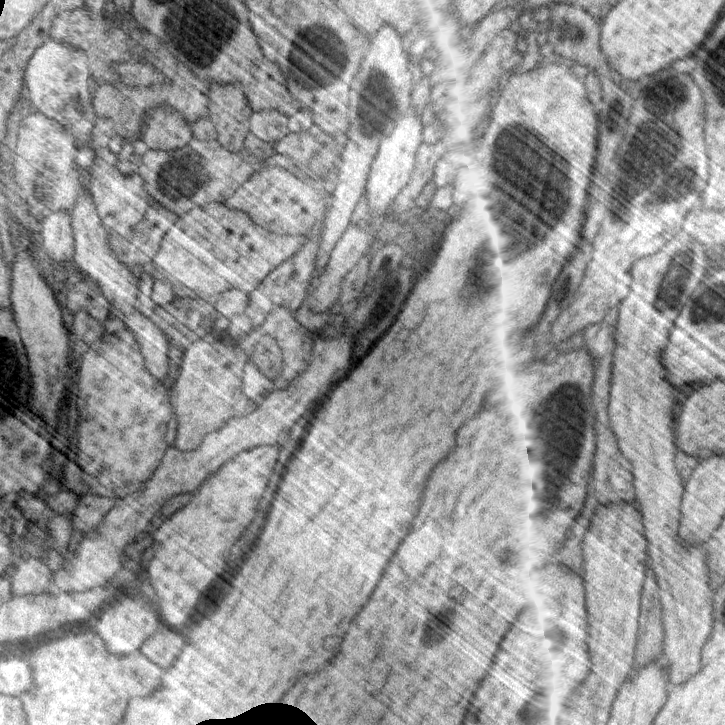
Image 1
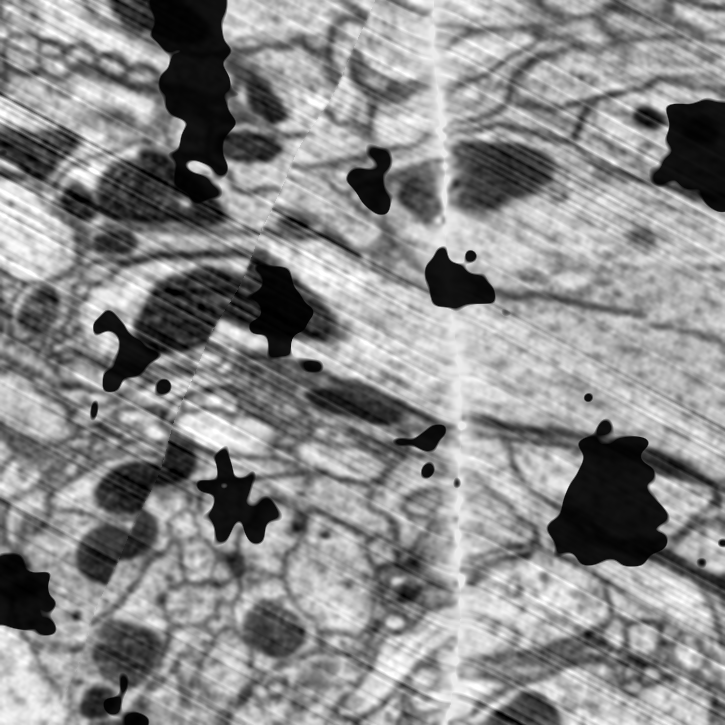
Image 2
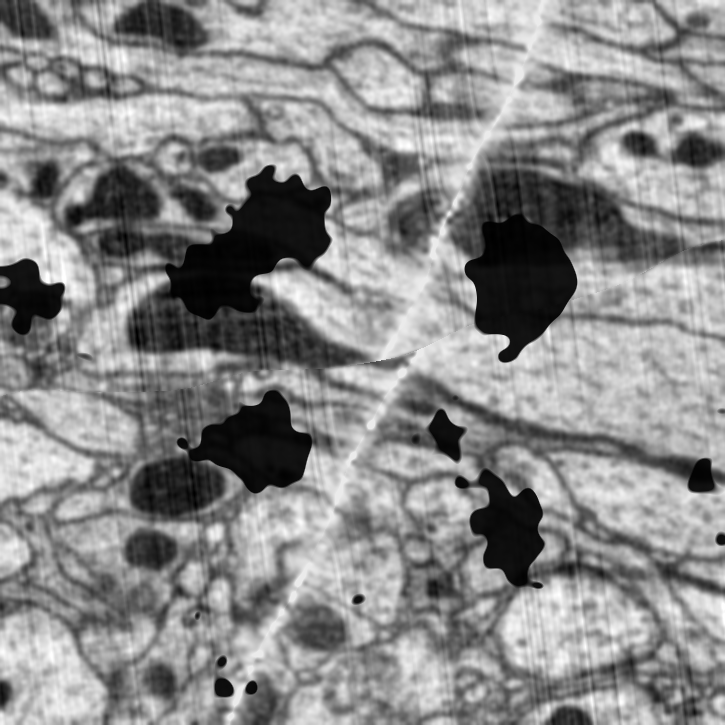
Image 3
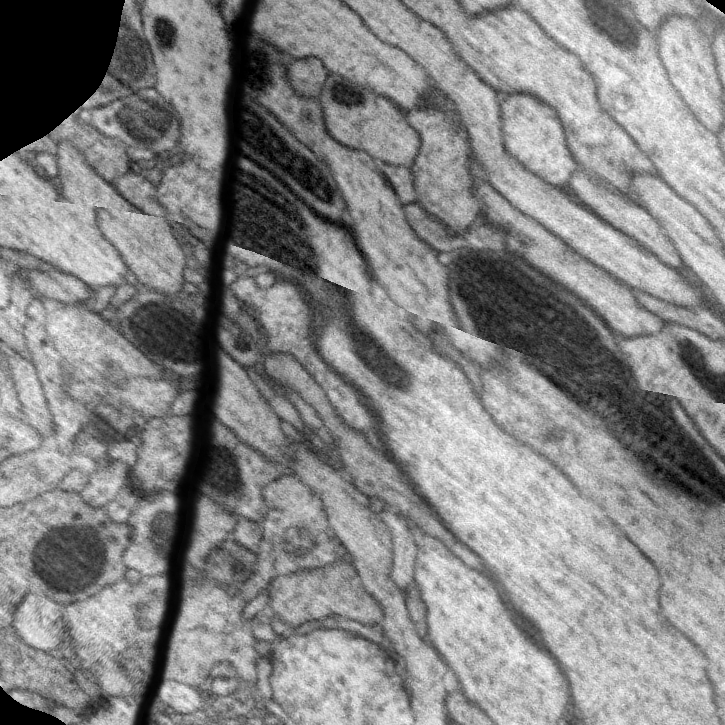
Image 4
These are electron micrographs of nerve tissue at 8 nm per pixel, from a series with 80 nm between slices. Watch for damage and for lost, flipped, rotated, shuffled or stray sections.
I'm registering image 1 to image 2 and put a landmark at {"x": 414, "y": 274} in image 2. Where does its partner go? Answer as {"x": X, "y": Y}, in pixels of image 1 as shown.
{"x": 489, "y": 403}

